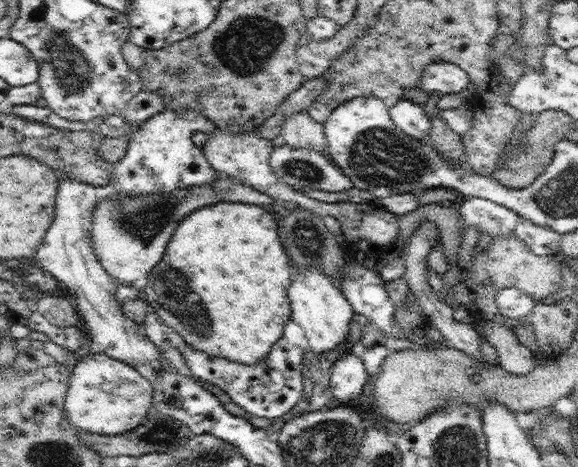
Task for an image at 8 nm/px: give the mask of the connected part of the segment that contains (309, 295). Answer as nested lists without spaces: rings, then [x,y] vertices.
[[[301,268],[299,276],[295,276],[287,292],[291,300],[290,320],[299,324],[305,331],[304,338],[307,338],[310,354],[323,355],[346,341],[355,312],[339,285],[332,278],[318,268]]]

